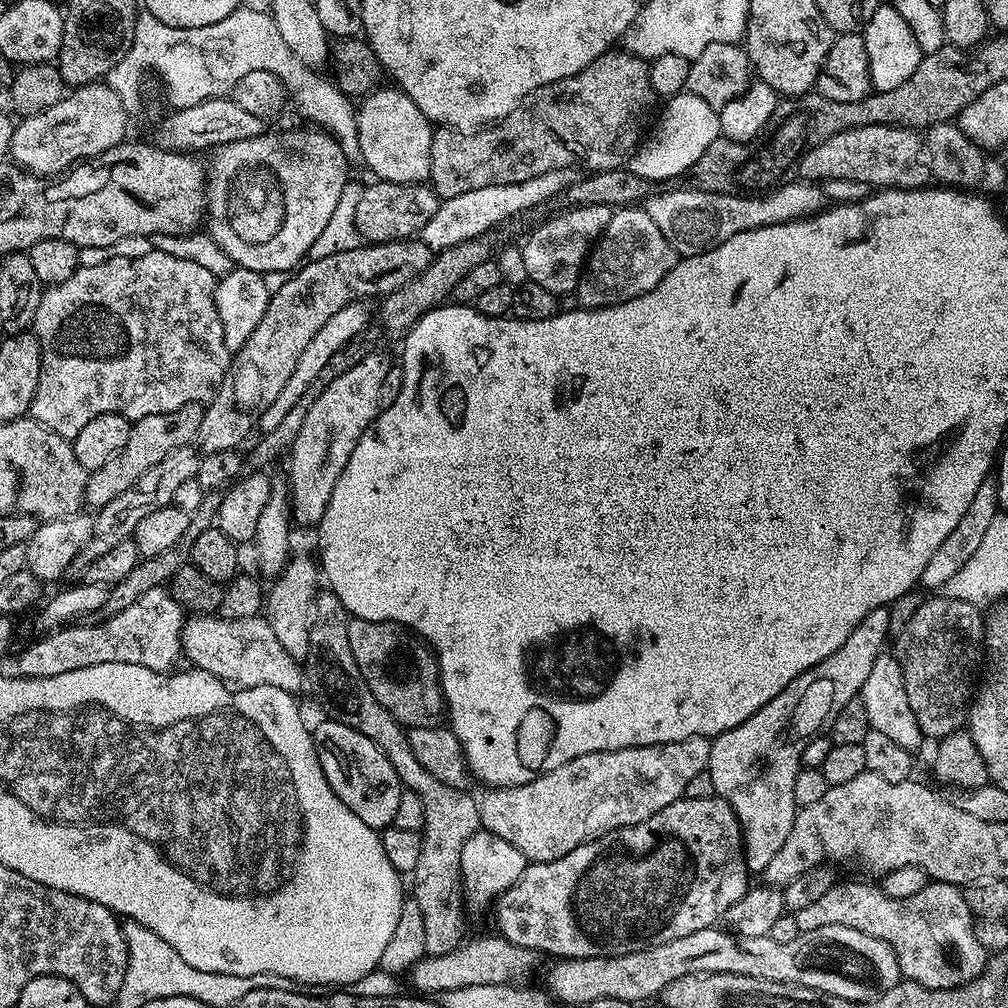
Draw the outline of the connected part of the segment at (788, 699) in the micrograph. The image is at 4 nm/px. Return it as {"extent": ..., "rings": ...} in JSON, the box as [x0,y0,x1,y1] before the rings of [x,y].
{"extent":[707,607,892,873],"rings":[[[887,607],[878,610],[870,610],[858,626],[854,626],[854,634],[830,654],[818,666],[806,670],[782,694],[774,697],[762,710],[758,710],[746,722],[726,730],[720,736],[712,740],[710,750],[710,762],[707,772],[710,774],[710,782],[714,782],[716,795],[736,811],[736,817],[740,820],[740,834],[744,838],[744,861],[749,873],[763,873],[766,866],[774,859],[774,854],[782,850],[782,842],[790,835],[790,826],[794,826],[794,818],[797,814],[797,806],[794,802],[794,778],[800,773],[802,767],[800,755],[805,744],[815,736],[821,735],[831,725],[833,718],[846,706],[846,702],[857,699],[866,682],[870,669],[874,666],[880,653],[885,651],[888,640],[888,632],[892,628],[892,614]]]}

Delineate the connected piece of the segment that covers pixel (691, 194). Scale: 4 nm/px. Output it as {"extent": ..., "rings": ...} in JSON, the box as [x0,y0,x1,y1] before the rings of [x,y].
{"extent":[642,182,825,257],"rings":[[[812,182],[796,183],[782,184],[763,194],[707,192],[695,186],[672,186],[668,192],[647,197],[642,207],[650,214],[650,218],[654,218],[658,230],[666,234],[666,242],[674,246],[677,257],[697,256],[718,247],[726,242],[726,238],[734,238],[734,234],[791,220],[803,220],[805,216],[815,216],[817,212],[825,211],[823,187]]]}

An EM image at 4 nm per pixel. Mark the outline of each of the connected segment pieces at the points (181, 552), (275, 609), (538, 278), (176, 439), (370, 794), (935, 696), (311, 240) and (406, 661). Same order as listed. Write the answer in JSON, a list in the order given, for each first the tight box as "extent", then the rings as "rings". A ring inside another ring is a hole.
[{"extent":[82,491,223,626],"rings":[[[205,491],[204,497],[202,498],[202,506],[198,506],[198,510],[194,510],[189,515],[186,534],[182,534],[182,538],[178,542],[174,542],[174,546],[170,546],[170,550],[162,550],[162,554],[154,554],[153,556],[133,563],[126,574],[126,578],[122,578],[117,584],[109,587],[108,593],[106,594],[106,602],[102,602],[102,606],[98,606],[98,610],[90,610],[90,614],[83,616],[82,623],[86,626],[101,624],[102,621],[108,620],[114,614],[122,614],[122,610],[126,610],[126,606],[134,606],[134,602],[138,602],[138,598],[142,598],[142,594],[146,594],[146,590],[164,588],[171,581],[172,576],[178,574],[181,566],[189,563],[191,558],[191,544],[194,540],[204,530],[215,525],[218,506],[222,502],[223,497],[223,491]]]},{"extent":[263,555,322,662],"rings":[[[293,555],[278,576],[271,581],[272,589],[267,589],[263,615],[268,621],[270,630],[274,630],[274,638],[278,638],[282,650],[290,654],[297,662],[303,661],[308,655],[308,629],[310,627],[310,617],[314,612],[314,601],[321,583],[322,572],[317,561],[308,556]]]},{"extent":[520,204,613,298],"rings":[[[582,204],[566,208],[565,212],[538,225],[520,248],[522,259],[526,262],[528,279],[538,282],[538,286],[550,290],[557,298],[564,298],[567,292],[568,295],[575,293],[580,273],[584,270],[584,261],[588,259],[592,245],[606,230],[613,213],[613,209],[606,205]]]},{"extent":[84,403,204,510],"rings":[[[203,403],[187,404],[178,406],[178,410],[170,410],[166,414],[150,414],[135,421],[130,430],[130,438],[126,438],[126,446],[122,446],[122,450],[118,450],[118,454],[114,454],[110,462],[105,462],[102,466],[98,466],[98,470],[88,473],[84,490],[85,505],[89,509],[92,507],[92,510],[98,510],[106,506],[106,502],[114,502],[114,498],[118,498],[122,490],[130,490],[130,486],[134,486],[134,482],[142,478],[142,474],[146,474],[150,466],[162,462],[162,458],[166,458],[170,450],[186,446],[186,442],[190,442],[190,438],[194,438],[194,434],[198,431],[198,422],[202,422],[204,409]]]},{"extent":[311,724,422,874],"rings":[[[320,724],[317,728],[311,729],[312,745],[316,748],[316,757],[322,766],[322,774],[326,782],[334,790],[334,794],[347,808],[366,826],[380,832],[380,842],[382,850],[386,852],[386,858],[390,860],[390,866],[401,874],[411,874],[418,866],[418,854],[420,853],[420,841],[422,839],[420,832],[411,832],[410,830],[398,830],[392,824],[394,810],[398,810],[398,798],[402,791],[400,779],[396,777],[394,766],[390,762],[381,759],[380,764],[368,764],[364,756],[332,756],[332,736],[328,733],[329,725]],[[384,827],[388,829],[384,829]]]},{"extent":[894,594,986,742],"rings":[[[932,594],[929,600],[921,599],[912,612],[912,617],[899,629],[894,647],[894,655],[902,666],[902,678],[910,710],[918,718],[918,726],[925,737],[939,742],[944,737],[961,731],[966,724],[966,709],[974,696],[972,671],[976,668],[976,659],[981,659],[986,644],[986,616],[977,605],[950,598],[943,594]]]},{"extent":[206,126,350,274],"rings":[[[316,126],[303,127],[297,132],[286,133],[284,137],[265,134],[242,142],[222,144],[215,149],[216,157],[210,160],[211,170],[228,168],[228,164],[232,164],[236,156],[256,156],[256,152],[260,152],[260,156],[265,156],[267,161],[271,161],[271,165],[283,176],[283,180],[292,184],[292,224],[283,228],[280,237],[272,240],[272,244],[251,246],[240,244],[240,240],[228,240],[228,224],[224,224],[224,184],[220,184],[220,180],[215,180],[211,175],[207,177],[206,232],[214,242],[218,242],[218,246],[222,246],[222,250],[226,250],[235,267],[261,274],[291,273],[309,255],[307,252],[315,246],[316,239],[327,230],[328,223],[331,222],[332,215],[344,196],[350,165],[342,154],[342,146],[336,143],[332,133],[327,130]]]},{"extent":[348,620,446,729],"rings":[[[357,620],[348,621],[348,637],[350,650],[354,654],[354,662],[366,682],[370,686],[370,694],[378,698],[378,702],[405,729],[434,728],[441,723],[446,712],[444,691],[440,688],[440,666],[436,662],[436,653],[417,633],[405,625],[393,624],[391,620]]]}]

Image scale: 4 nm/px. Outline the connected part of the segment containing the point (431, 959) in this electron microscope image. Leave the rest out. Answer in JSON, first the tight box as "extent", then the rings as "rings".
{"extent":[410,934,538,994],"rings":[[[498,934],[491,935],[478,940],[465,939],[446,954],[421,956],[410,969],[412,984],[417,988],[413,989],[420,994],[443,994],[462,986],[507,984],[513,979],[511,976],[520,976],[535,966],[538,956],[532,949],[512,944]]]}

